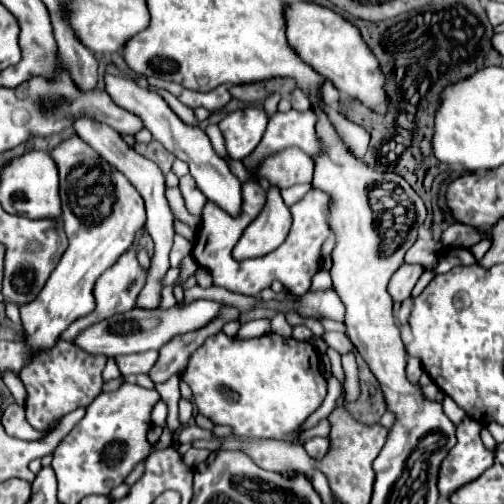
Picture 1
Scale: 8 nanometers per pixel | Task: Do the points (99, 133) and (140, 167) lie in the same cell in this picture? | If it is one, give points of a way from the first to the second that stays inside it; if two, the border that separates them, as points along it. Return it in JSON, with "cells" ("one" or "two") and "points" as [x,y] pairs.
{"cells":"one","points":[[119,155]]}

